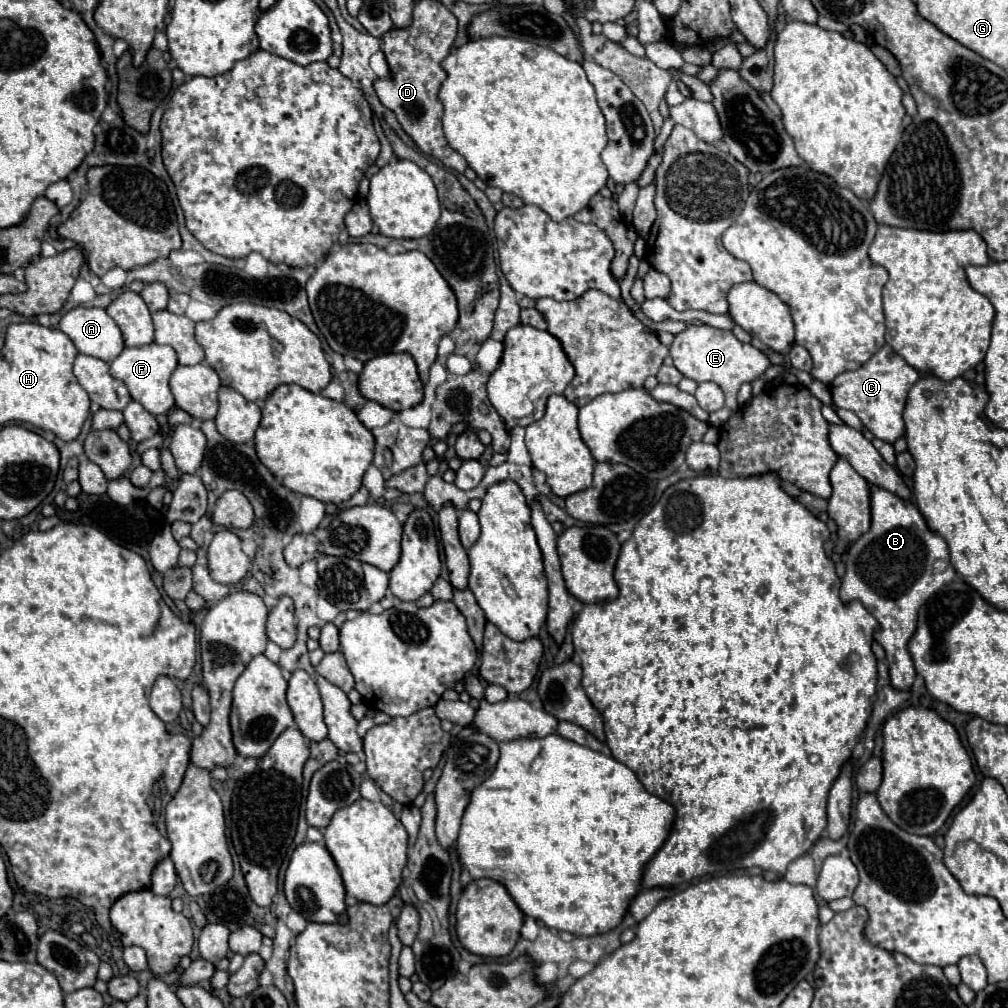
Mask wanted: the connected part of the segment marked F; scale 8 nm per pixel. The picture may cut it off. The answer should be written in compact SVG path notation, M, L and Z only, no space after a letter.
M149 343L143 347L125 347L121 355L111 363L111 375L123 381L135 401L139 401L149 413L161 415L167 413L173 405L173 393L169 389L169 377L177 367L177 353L169 345Z

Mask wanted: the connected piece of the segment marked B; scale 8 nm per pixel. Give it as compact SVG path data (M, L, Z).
M871 485L871 529L851 545L845 565L847 565L847 571L843 575L841 599L845 603L853 599L861 601L865 609L879 621L881 631L875 633L875 641L883 649L887 649L891 685L895 689L909 689L915 679L915 667L913 667L913 659L909 655L907 643L913 637L913 631L917 631L917 611L931 595L935 595L939 589L949 585L955 577L945 539L941 539L941 535L929 529L923 515L911 501L903 501L895 497L893 493Z

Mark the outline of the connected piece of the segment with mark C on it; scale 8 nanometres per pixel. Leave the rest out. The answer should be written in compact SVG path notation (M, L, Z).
M885 345L857 371L845 371L837 375L831 383L831 395L837 407L853 411L877 439L893 443L897 437L905 433L901 413L905 407L907 391L917 379L919 371L905 363L905 359L901 359L901 355L897 355L889 345Z

